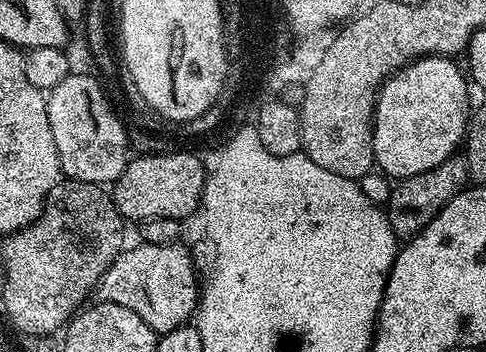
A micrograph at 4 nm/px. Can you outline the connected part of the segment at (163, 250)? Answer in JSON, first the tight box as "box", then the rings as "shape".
{"box":[98,242,201,333],"shape":[[[140,242],[139,247],[128,246],[120,251],[99,282],[98,298],[104,303],[116,303],[125,305],[125,309],[133,309],[133,313],[137,313],[137,317],[141,317],[141,321],[157,333],[184,326],[196,314],[201,283],[195,280],[194,257],[181,243]]]}

